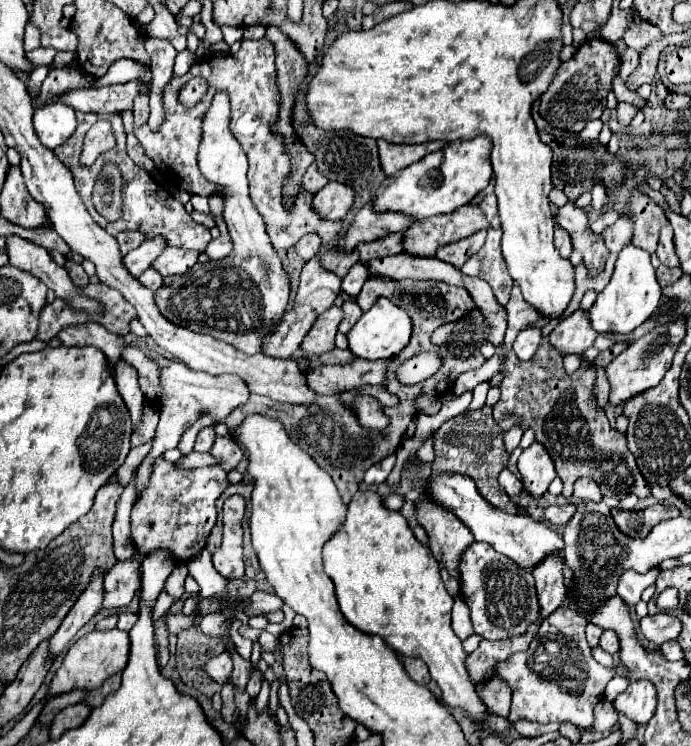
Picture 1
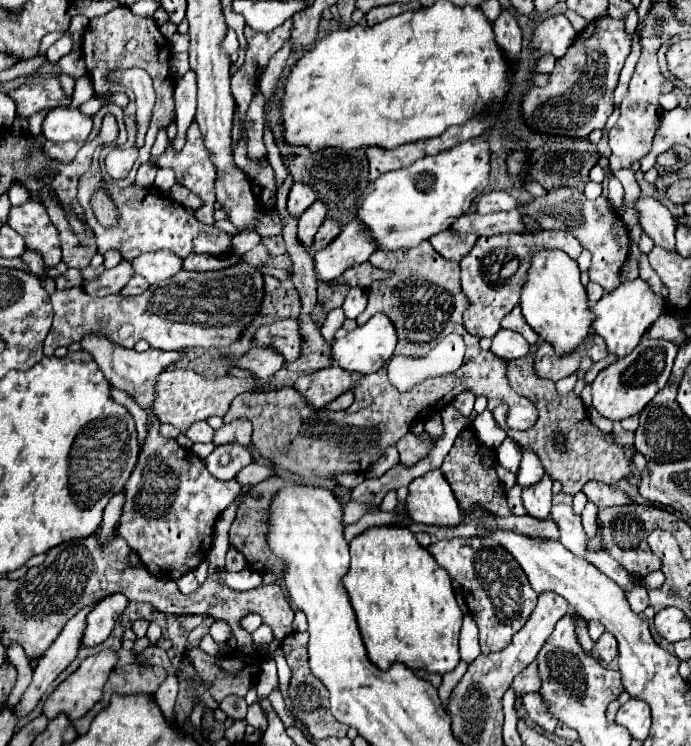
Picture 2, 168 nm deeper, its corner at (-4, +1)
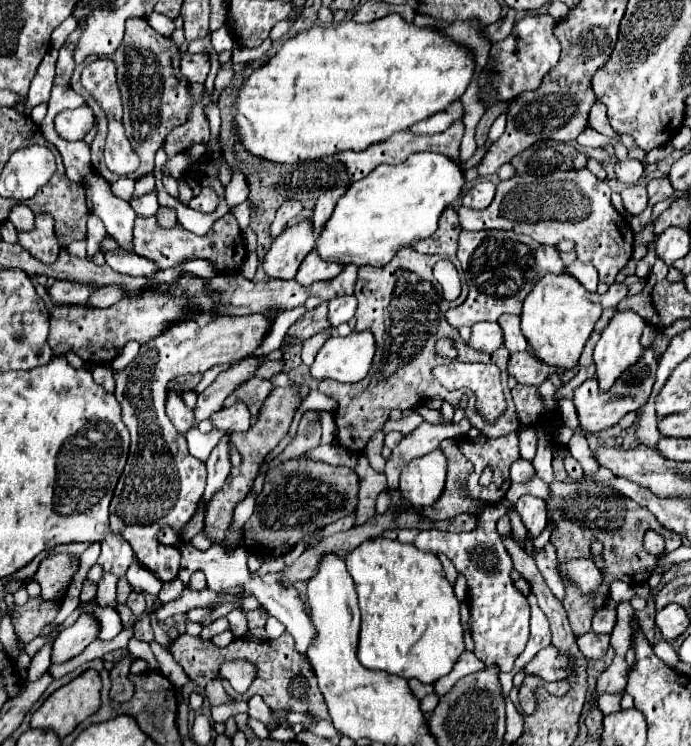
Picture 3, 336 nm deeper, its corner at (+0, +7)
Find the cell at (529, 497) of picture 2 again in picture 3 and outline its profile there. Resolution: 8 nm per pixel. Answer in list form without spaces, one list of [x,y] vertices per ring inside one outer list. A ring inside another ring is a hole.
[[[524,495],[516,503],[516,511],[518,511],[524,527],[528,529],[528,533],[532,537],[538,537],[544,531],[544,527],[546,527],[546,509],[544,509],[542,499],[536,499],[532,495]]]

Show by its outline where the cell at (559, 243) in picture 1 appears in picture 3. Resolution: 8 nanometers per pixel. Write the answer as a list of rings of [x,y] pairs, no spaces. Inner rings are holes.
[[[462,229],[460,237],[458,237],[458,261],[464,269],[464,277],[470,287],[470,293],[468,293],[468,299],[460,307],[448,309],[446,321],[452,327],[462,327],[462,325],[472,327],[478,321],[496,321],[502,313],[520,315],[522,303],[524,303],[526,295],[532,291],[532,287],[536,285],[536,281],[540,281],[546,273],[562,273],[564,271],[564,263],[558,255],[556,247],[540,245],[526,235],[508,233],[508,231],[464,231]]]

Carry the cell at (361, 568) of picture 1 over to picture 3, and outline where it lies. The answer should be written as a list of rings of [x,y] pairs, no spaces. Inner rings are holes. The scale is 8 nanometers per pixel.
[[[378,537],[374,541],[364,541],[352,553],[348,553],[346,567],[354,579],[362,615],[358,661],[366,669],[380,669],[394,675],[402,673],[404,679],[418,679],[422,683],[436,683],[440,677],[448,675],[466,647],[464,627],[460,623],[460,601],[444,577],[438,557],[434,553],[418,551],[414,545]]]

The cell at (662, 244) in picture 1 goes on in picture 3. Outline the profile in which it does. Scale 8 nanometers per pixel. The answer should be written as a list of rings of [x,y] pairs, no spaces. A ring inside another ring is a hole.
[[[632,185],[632,187],[626,187],[624,191],[620,191],[620,197],[622,197],[622,203],[624,203],[624,209],[632,215],[632,213],[642,213],[644,207],[648,205],[648,195],[646,195],[646,189],[642,185]]]

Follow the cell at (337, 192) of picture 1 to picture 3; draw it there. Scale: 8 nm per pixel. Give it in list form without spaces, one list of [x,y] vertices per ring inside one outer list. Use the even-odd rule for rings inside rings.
[[[302,221],[294,227],[288,227],[284,235],[280,235],[270,251],[264,257],[264,273],[272,279],[294,279],[300,263],[312,251],[314,233],[312,227]]]

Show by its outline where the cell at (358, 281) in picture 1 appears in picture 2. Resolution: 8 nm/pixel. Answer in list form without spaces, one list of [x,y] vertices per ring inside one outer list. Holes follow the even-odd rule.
[[[352,287],[352,289],[348,291],[348,295],[346,295],[344,305],[342,305],[346,317],[348,317],[348,319],[356,319],[356,317],[366,309],[366,301],[368,301],[366,289],[362,289],[362,287]]]

